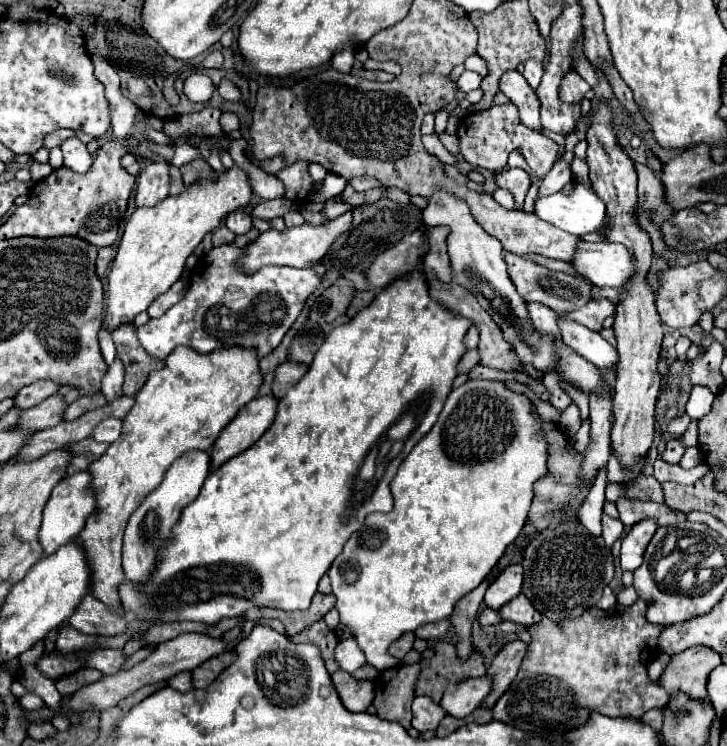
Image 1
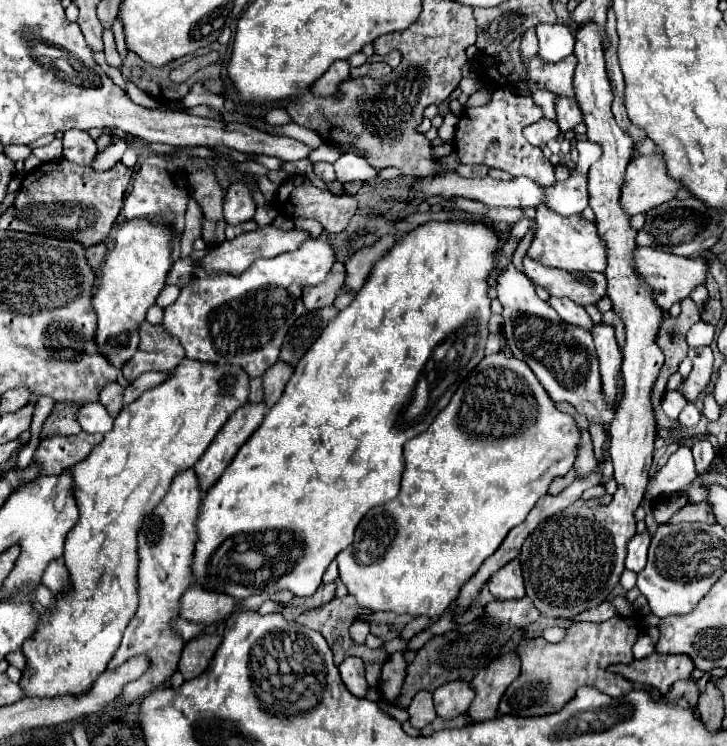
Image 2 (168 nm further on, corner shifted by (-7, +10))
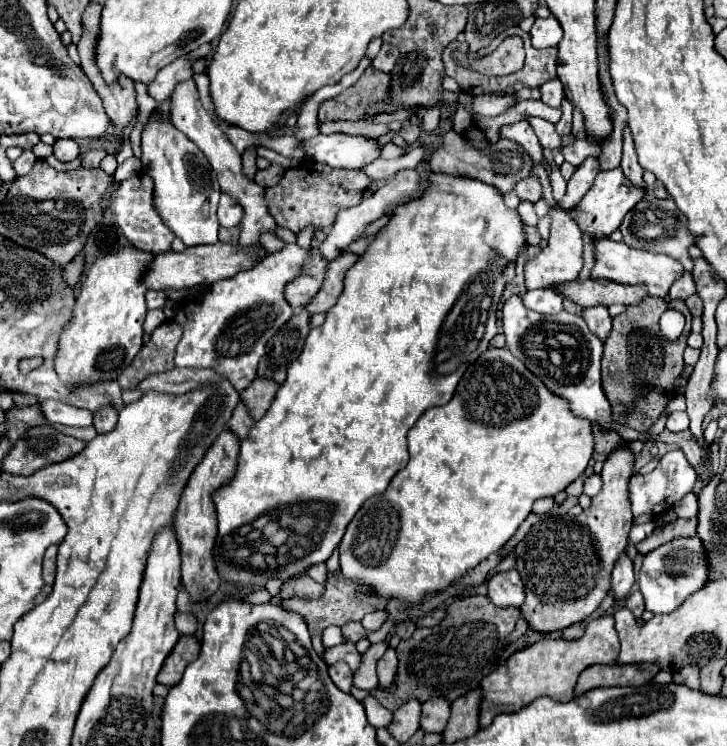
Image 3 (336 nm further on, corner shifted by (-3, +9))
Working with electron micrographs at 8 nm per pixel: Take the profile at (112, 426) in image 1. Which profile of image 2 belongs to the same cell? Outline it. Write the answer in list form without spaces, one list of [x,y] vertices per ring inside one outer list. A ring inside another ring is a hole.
[[[94,402],[94,404],[84,404],[78,414],[76,414],[76,420],[80,424],[80,428],[88,434],[106,434],[112,430],[112,424],[114,420],[110,418],[110,414],[104,410],[104,406],[100,402]]]

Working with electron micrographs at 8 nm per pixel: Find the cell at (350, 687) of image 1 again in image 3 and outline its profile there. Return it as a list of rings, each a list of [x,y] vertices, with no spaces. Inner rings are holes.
[[[346,663],[330,665],[328,673],[330,673],[330,677],[332,677],[332,681],[336,683],[338,689],[342,689],[344,693],[350,693],[350,689],[352,689],[352,671]]]

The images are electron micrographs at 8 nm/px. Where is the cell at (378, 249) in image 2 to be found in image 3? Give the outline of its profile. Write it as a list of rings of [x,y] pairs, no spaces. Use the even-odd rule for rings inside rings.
[[[344,253],[344,257],[338,257],[336,261],[332,261],[332,265],[328,265],[328,277],[326,277],[324,287],[306,305],[306,309],[310,313],[328,311],[332,305],[336,305],[336,299],[340,297],[340,293],[344,289],[344,275],[358,259],[360,259],[360,255],[356,255],[356,253]]]

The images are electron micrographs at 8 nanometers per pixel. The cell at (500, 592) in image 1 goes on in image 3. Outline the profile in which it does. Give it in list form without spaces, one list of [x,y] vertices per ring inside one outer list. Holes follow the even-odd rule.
[[[516,569],[496,573],[488,579],[488,597],[498,607],[520,607],[524,603],[524,587]]]

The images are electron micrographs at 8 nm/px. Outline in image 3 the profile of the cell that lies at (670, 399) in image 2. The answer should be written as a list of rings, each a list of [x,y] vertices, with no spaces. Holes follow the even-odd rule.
[[[512,295],[504,303],[502,313],[504,313],[502,323],[504,323],[508,351],[516,359],[520,359],[554,395],[568,401],[570,411],[576,417],[584,417],[590,423],[612,427],[626,441],[647,442],[665,429],[666,416],[661,416],[648,433],[638,433],[630,427],[614,423],[610,401],[606,399],[602,383],[600,383],[602,341],[596,339],[596,335],[594,335],[594,343],[592,343],[592,333],[580,315],[570,315],[570,313],[562,311],[558,317],[546,317],[546,315],[540,315],[540,313],[528,309],[522,303],[520,295]]]

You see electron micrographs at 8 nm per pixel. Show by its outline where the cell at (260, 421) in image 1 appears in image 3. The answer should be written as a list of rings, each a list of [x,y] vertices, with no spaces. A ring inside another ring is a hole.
[[[224,427],[222,433],[212,443],[212,447],[202,457],[202,461],[198,463],[198,467],[194,469],[194,473],[190,475],[190,479],[182,491],[180,503],[178,503],[174,527],[178,533],[178,541],[180,541],[180,551],[182,551],[182,585],[188,589],[188,593],[194,599],[212,595],[220,585],[220,577],[218,577],[214,561],[212,561],[212,547],[214,547],[218,529],[216,529],[216,509],[214,509],[210,495],[214,489],[222,487],[224,483],[228,483],[232,479],[232,475],[236,471],[238,447],[240,447],[238,435],[232,433],[228,427]]]

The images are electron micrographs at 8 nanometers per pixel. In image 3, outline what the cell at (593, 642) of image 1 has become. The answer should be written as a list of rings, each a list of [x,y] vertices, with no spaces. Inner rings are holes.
[[[612,615],[592,619],[584,627],[580,639],[540,639],[524,649],[512,653],[502,665],[498,665],[488,677],[482,679],[480,687],[484,691],[484,701],[480,707],[480,727],[488,727],[492,719],[500,713],[516,713],[530,705],[538,697],[554,697],[560,701],[572,701],[574,687],[580,673],[588,665],[608,665],[616,663],[620,655],[620,641],[614,629]]]

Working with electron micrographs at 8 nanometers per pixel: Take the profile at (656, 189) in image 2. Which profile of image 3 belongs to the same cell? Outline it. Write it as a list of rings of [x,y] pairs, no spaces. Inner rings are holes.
[[[618,167],[618,169],[612,169],[612,171],[600,171],[592,189],[582,197],[582,201],[574,207],[574,217],[580,225],[582,231],[590,233],[592,237],[600,239],[600,237],[608,237],[612,231],[616,231],[624,219],[624,215],[634,209],[634,205],[638,201],[642,201],[644,197],[648,195],[648,191],[632,185],[624,171]]]

